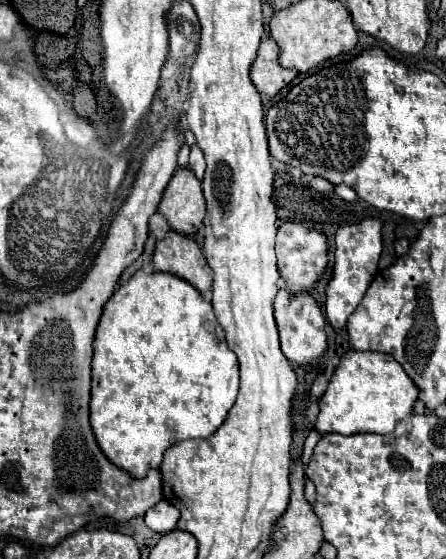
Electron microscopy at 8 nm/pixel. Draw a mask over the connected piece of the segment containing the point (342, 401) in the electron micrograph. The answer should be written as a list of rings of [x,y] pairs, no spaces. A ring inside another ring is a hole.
[[[347,352],[341,358],[341,364],[333,372],[327,390],[319,402],[319,416],[315,422],[315,430],[325,436],[329,432],[337,434],[357,434],[357,432],[373,432],[373,434],[391,434],[395,424],[409,416],[419,398],[419,388],[399,362],[391,354],[383,352]]]

